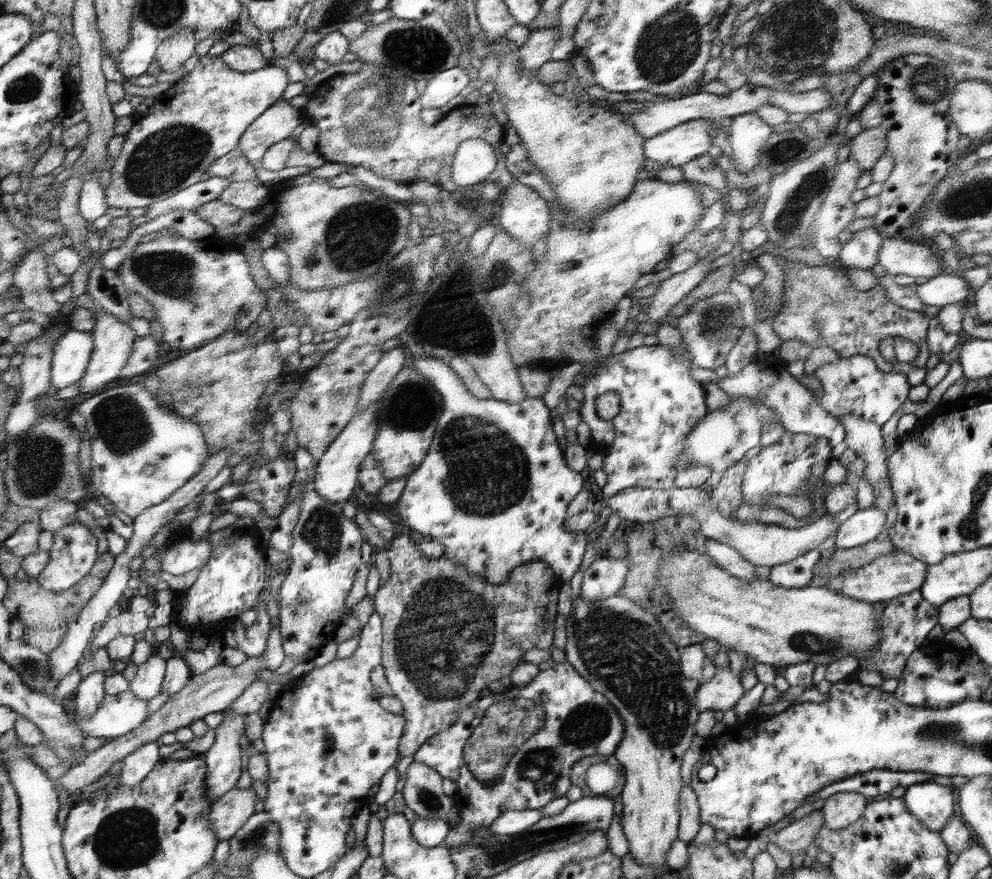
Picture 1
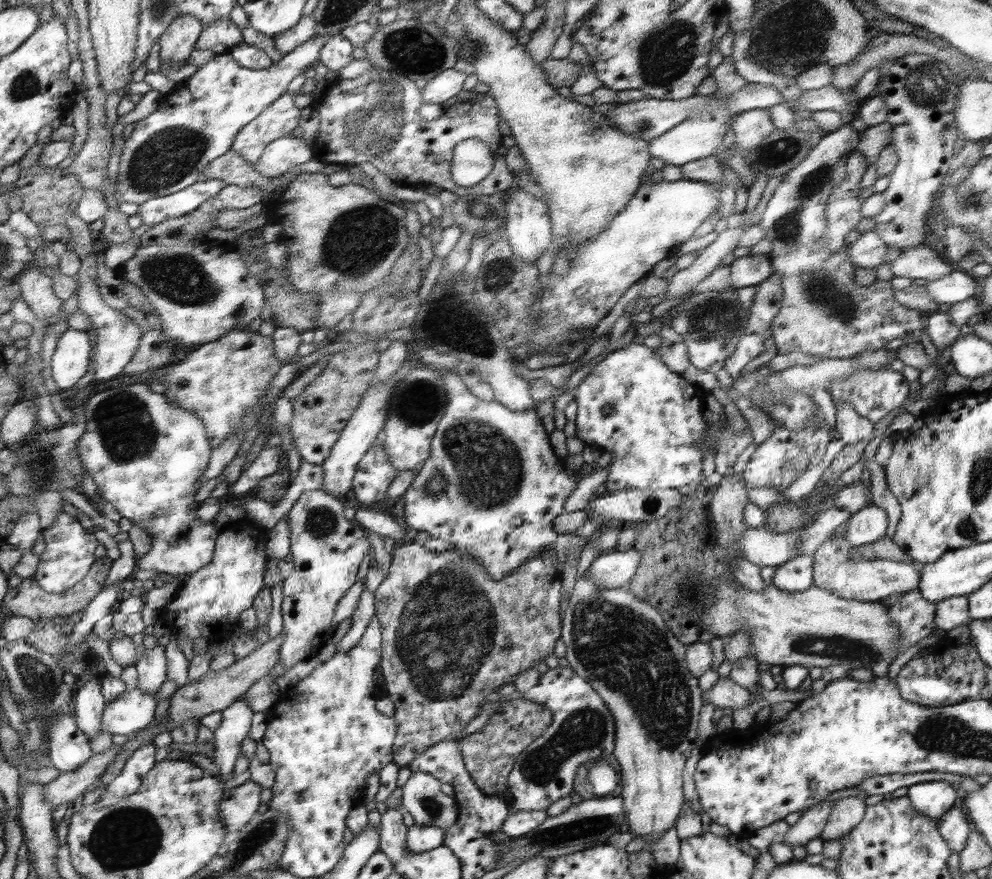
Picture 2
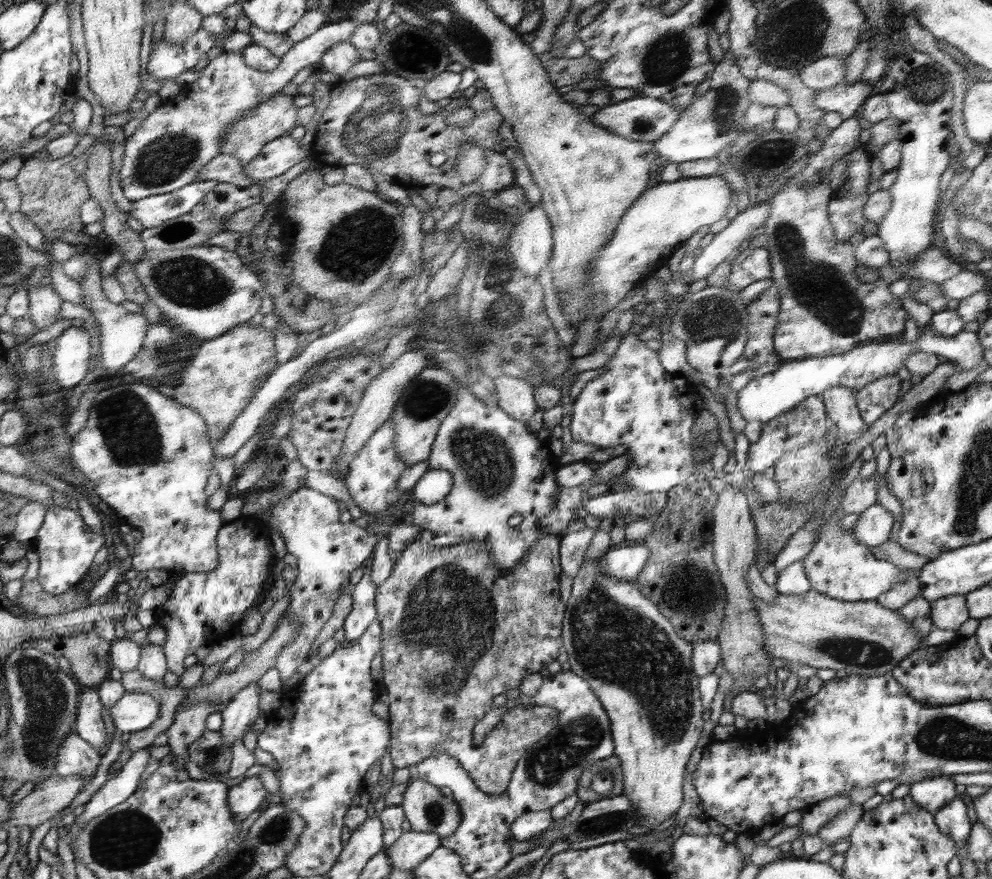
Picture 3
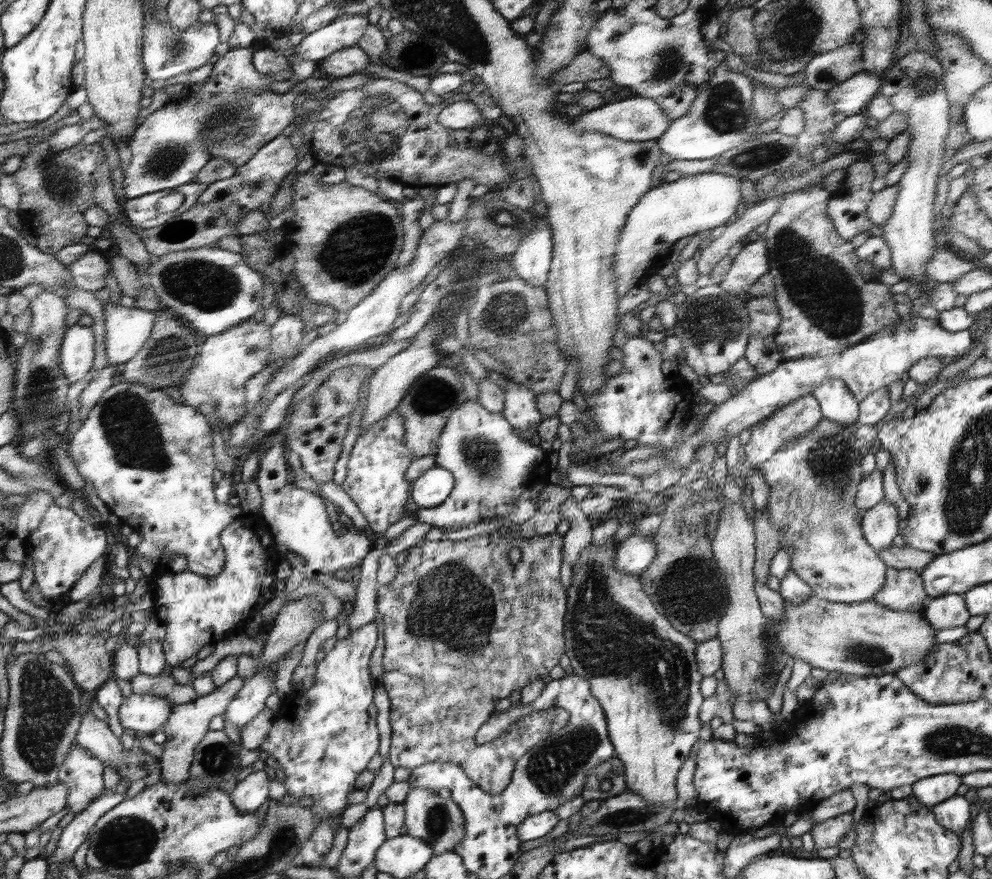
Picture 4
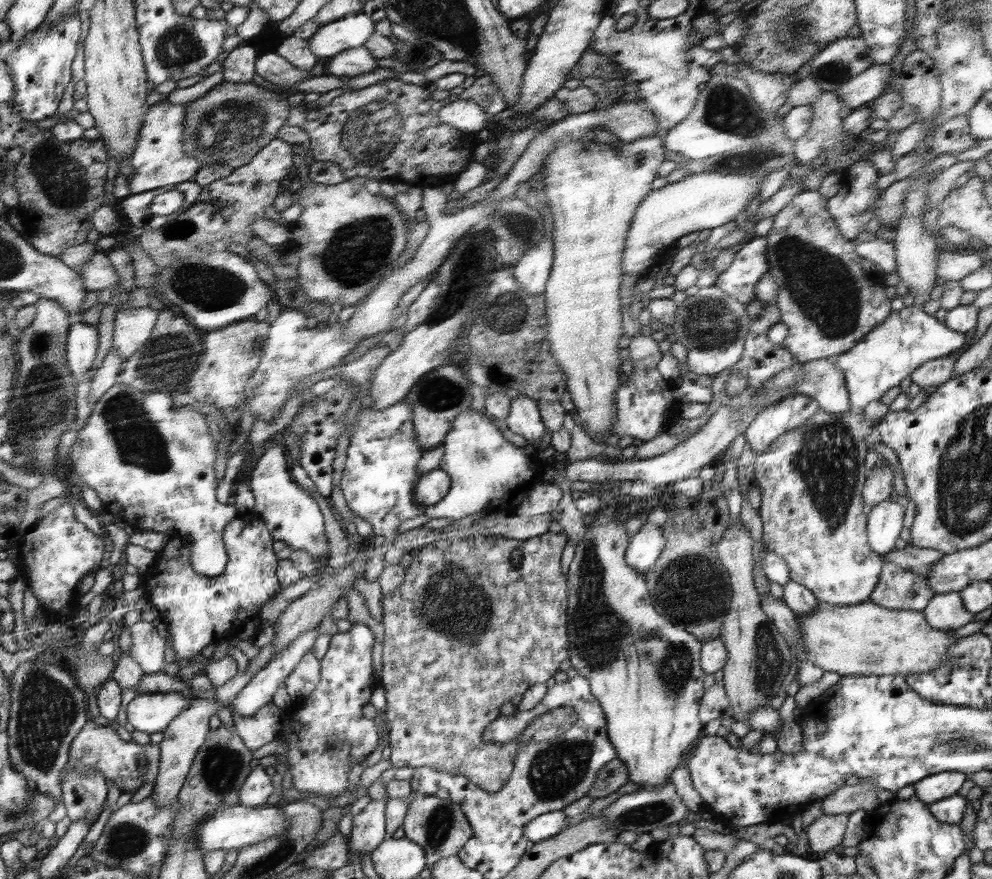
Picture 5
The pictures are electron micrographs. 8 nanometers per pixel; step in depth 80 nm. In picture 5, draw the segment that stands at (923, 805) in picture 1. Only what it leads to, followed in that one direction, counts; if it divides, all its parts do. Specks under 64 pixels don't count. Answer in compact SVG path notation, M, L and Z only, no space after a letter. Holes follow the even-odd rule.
M940 772L920 779L914 785L915 797L927 805L957 794L966 780L961 772Z

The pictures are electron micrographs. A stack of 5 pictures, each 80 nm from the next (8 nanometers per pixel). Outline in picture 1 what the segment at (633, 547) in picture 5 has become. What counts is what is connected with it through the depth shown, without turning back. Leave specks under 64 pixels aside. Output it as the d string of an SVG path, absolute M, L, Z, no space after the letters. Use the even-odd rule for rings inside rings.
M626 557L594 560L584 573L580 596L592 602L618 594L628 574L626 563Z

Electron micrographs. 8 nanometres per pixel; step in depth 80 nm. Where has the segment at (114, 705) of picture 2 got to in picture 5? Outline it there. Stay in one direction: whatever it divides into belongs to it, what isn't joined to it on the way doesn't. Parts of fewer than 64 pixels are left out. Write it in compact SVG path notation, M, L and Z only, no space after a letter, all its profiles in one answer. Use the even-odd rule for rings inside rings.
M179 692L138 693L126 706L128 723L149 735L162 732L192 702L193 700L188 700L187 696Z

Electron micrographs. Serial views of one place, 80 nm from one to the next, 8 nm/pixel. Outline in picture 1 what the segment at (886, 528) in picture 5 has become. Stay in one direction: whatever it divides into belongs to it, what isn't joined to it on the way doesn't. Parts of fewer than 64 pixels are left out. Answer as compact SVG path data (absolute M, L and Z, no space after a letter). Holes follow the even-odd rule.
M876 506L863 510L852 509L836 530L835 545L840 549L862 546L880 536L887 529L886 513Z

